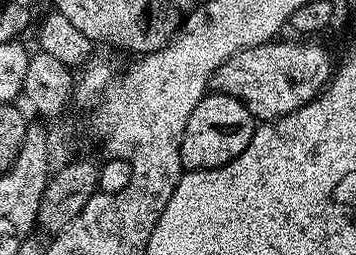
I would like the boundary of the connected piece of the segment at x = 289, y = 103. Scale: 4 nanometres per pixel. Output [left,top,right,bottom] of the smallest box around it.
[211,41,335,121]

